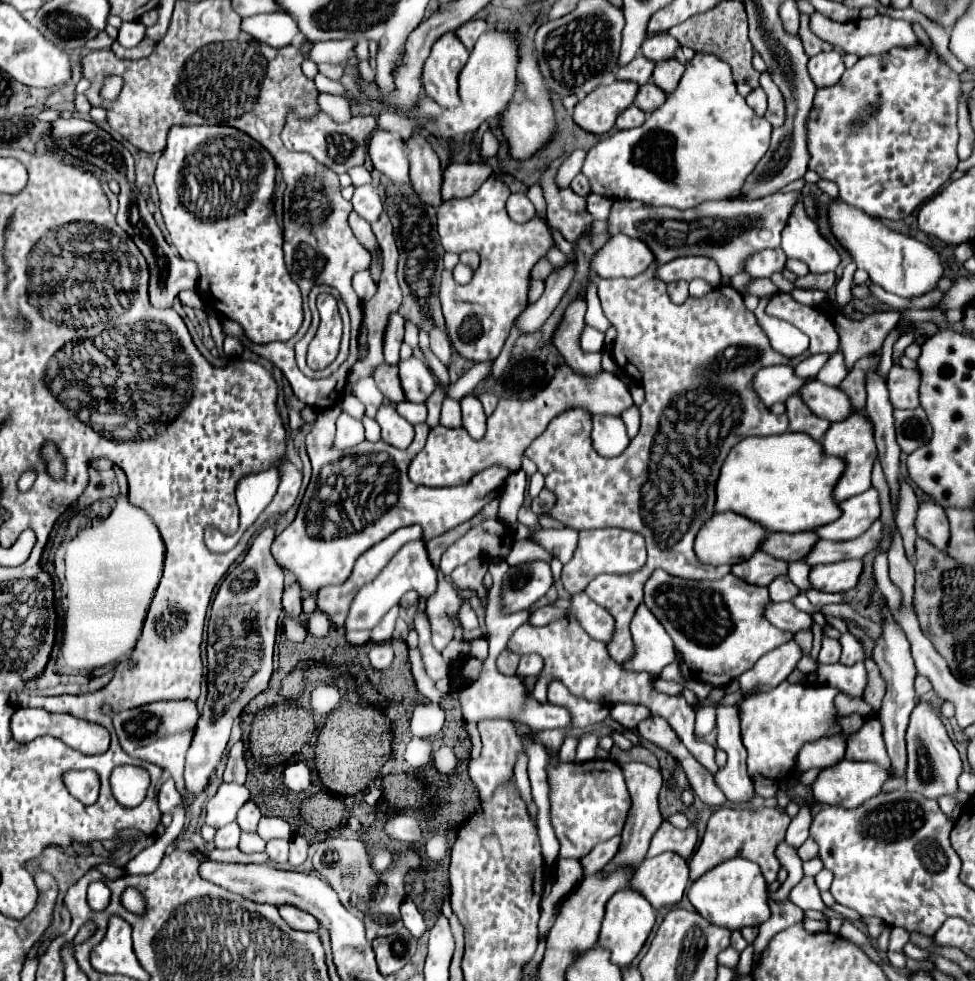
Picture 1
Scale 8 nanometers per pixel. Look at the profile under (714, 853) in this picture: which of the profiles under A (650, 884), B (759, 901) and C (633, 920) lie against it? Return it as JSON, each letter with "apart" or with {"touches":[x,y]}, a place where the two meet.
{"A":{"touches":[688,871]},"B":{"touches":[733,857]},"C":"apart"}

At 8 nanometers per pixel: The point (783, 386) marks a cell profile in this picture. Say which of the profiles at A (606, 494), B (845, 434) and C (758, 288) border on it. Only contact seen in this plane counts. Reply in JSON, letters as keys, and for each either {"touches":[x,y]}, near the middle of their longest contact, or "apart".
{"A":{"touches":[753,377]},"B":"apart","C":"apart"}

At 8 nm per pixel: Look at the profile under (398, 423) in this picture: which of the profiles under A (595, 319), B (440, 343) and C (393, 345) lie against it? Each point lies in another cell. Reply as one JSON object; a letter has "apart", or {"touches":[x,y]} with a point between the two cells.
{"A":"apart","B":"apart","C":"apart"}

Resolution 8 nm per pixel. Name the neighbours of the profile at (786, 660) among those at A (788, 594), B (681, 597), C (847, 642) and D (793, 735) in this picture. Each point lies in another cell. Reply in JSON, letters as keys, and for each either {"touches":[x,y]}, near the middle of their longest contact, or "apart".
{"A":"apart","B":{"touches":[764,654]},"C":"apart","D":{"touches":[766,690]}}

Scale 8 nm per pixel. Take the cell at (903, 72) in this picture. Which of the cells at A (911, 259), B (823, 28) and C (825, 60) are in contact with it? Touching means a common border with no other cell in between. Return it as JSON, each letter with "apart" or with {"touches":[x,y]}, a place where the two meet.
{"A":{"touches":[859,209]},"B":{"touches":[889,50]},"C":{"touches":[835,83]}}

